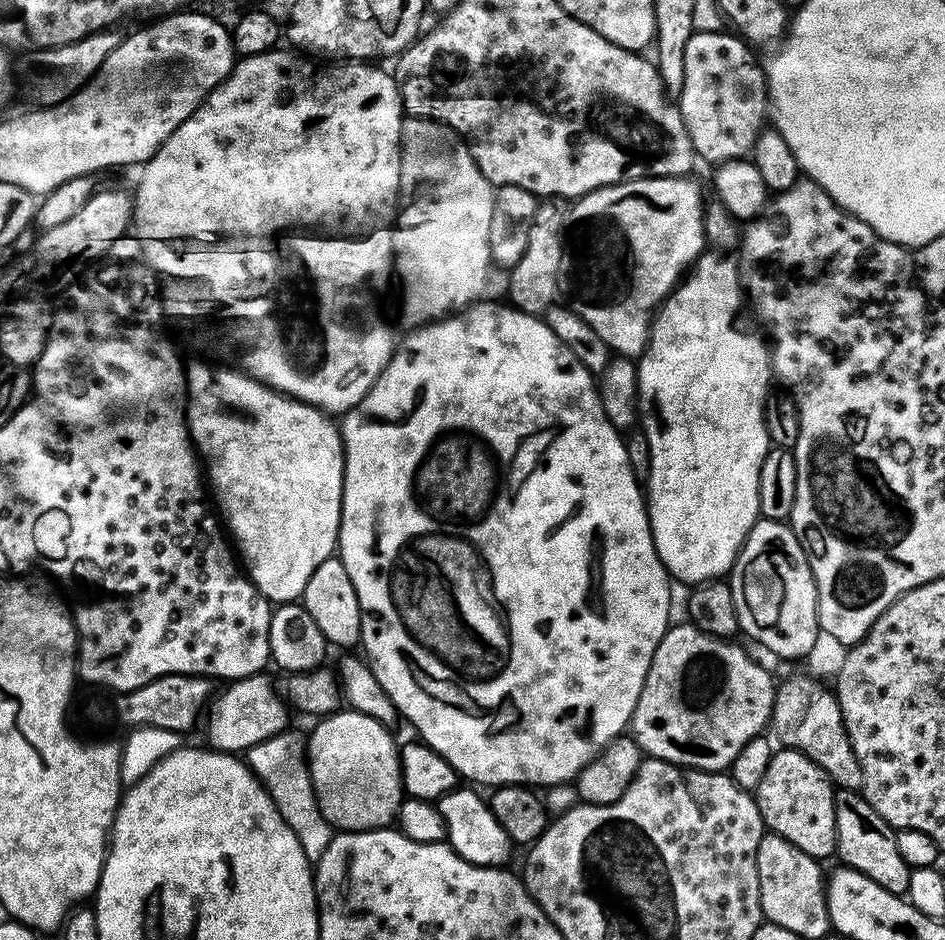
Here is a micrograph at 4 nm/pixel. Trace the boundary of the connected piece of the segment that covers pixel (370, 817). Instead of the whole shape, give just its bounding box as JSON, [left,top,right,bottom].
[306,710,402,832]

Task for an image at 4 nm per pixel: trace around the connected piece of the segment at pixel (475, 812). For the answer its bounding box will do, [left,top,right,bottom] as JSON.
[438,786,514,868]

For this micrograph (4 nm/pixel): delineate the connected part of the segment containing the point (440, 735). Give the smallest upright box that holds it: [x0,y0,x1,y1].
[338,302,670,786]

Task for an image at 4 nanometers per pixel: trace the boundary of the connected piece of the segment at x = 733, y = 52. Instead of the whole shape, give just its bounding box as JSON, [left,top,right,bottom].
[682,31,769,166]

